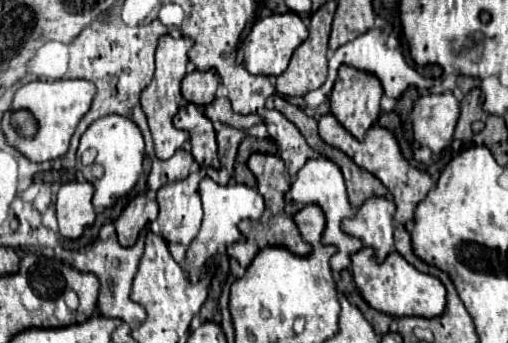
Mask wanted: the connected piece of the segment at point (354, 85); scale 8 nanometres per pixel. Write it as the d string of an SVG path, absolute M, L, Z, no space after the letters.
M342 65L338 69L338 79L334 83L332 95L330 95L330 109L334 113L334 117L358 139L362 141L362 137L366 135L366 131L374 125L374 121L378 119L378 113L381 113L380 102L382 99L382 85L374 75L362 73L354 67Z

